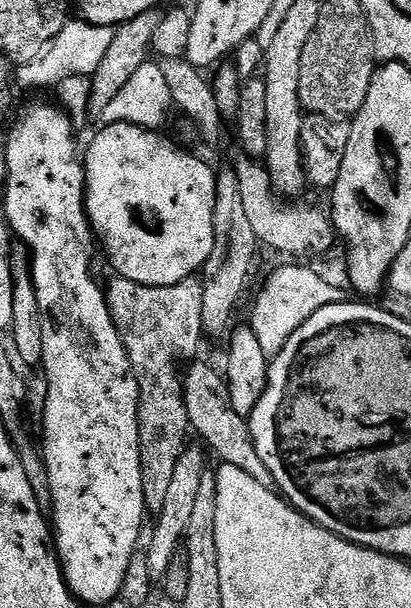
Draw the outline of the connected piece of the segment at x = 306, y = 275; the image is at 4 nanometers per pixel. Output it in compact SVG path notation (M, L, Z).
M287 263L278 269L266 282L252 310L250 327L258 337L262 352L274 358L285 348L285 342L293 336L298 326L304 325L318 310L327 305L345 303L348 296L324 277L304 266Z

